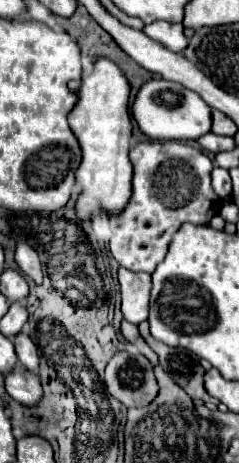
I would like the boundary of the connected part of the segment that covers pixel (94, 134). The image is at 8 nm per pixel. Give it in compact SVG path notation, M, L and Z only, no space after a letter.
M97 60L93 74L81 78L79 82L71 82L69 88L75 92L79 90L79 102L69 114L69 126L75 132L83 150L83 160L77 170L77 182L83 186L77 200L77 214L79 218L87 220L91 218L95 208L103 208L105 212L115 212L115 210L121 212L131 196L131 172L133 172L131 162L129 162L129 140L131 140L131 118L127 112L129 84L123 72L111 60Z

